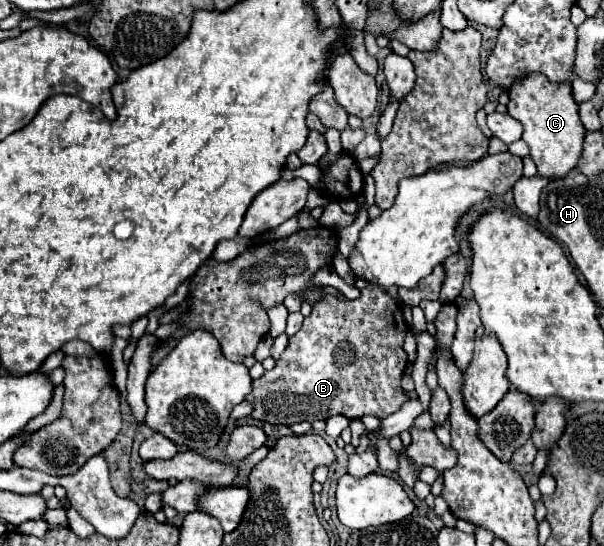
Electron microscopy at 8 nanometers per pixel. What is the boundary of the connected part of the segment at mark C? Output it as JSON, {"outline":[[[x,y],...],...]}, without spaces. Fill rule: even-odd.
{"outline":[[[529,73],[525,79],[517,81],[509,89],[509,99],[511,101],[507,105],[509,109],[507,113],[523,125],[521,139],[529,145],[531,149],[529,157],[537,165],[539,175],[557,179],[573,171],[583,155],[583,143],[587,131],[579,119],[579,105],[571,95],[571,87],[551,83],[541,73]]]}

